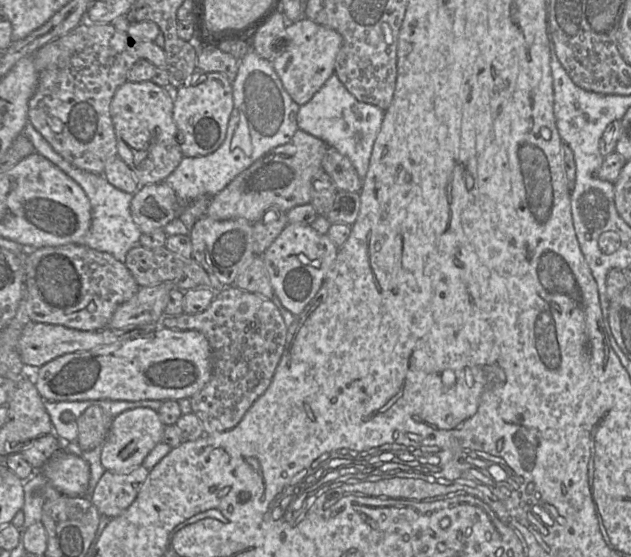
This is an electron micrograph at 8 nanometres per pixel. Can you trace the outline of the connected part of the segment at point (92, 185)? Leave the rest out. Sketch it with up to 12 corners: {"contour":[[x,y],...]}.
{"contour":[[29,121],[35,152],[78,183],[92,209],[83,245],[123,261],[139,245],[133,194],[71,165]]}

